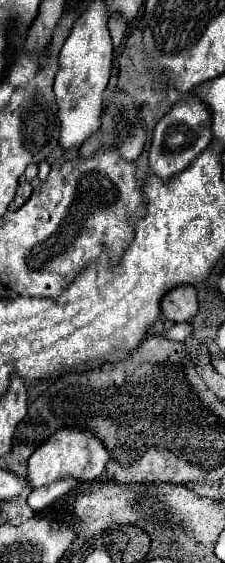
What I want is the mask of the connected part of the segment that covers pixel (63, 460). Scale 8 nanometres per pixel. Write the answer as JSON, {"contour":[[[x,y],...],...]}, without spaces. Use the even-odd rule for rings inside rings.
{"contour":[[[64,427],[64,429],[58,429],[42,447],[38,447],[32,453],[32,457],[28,459],[28,479],[34,487],[50,485],[52,481],[58,481],[60,477],[66,477],[66,475],[88,481],[104,473],[108,459],[110,459],[108,449],[102,445],[102,441],[98,441],[98,437],[94,437],[94,433]]]}

